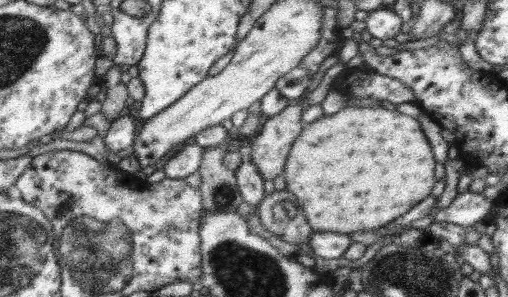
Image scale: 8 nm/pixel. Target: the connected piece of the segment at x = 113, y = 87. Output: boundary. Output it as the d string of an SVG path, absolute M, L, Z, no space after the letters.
M110 67L108 73L106 73L99 81L108 87L106 101L103 102L100 112L104 114L106 119L113 122L120 116L123 116L128 110L126 100L129 97L129 94L127 85L124 85L121 81L120 67Z

